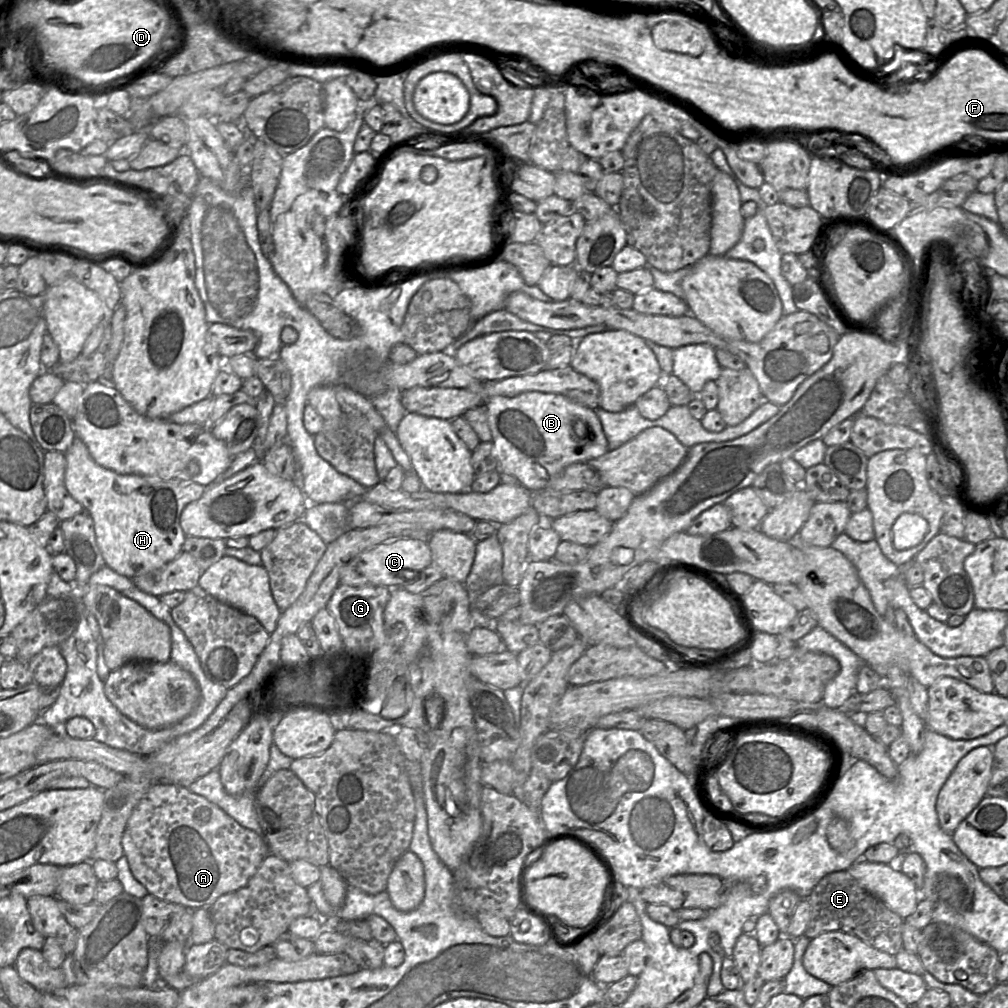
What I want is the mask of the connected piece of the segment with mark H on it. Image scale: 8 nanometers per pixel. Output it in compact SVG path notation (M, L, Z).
M77 436L65 452L65 458L65 486L91 516L96 543L107 567L133 578L160 569L180 555L186 537L180 526L181 512L187 504L198 500L206 487L192 482L116 473L97 464Z

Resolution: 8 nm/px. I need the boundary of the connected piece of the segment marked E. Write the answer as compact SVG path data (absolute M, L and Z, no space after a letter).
M847 870L824 876L807 900L810 904L810 919L804 933L807 938L813 939L825 932L844 932L891 955L903 949L902 929L905 920L863 889Z

